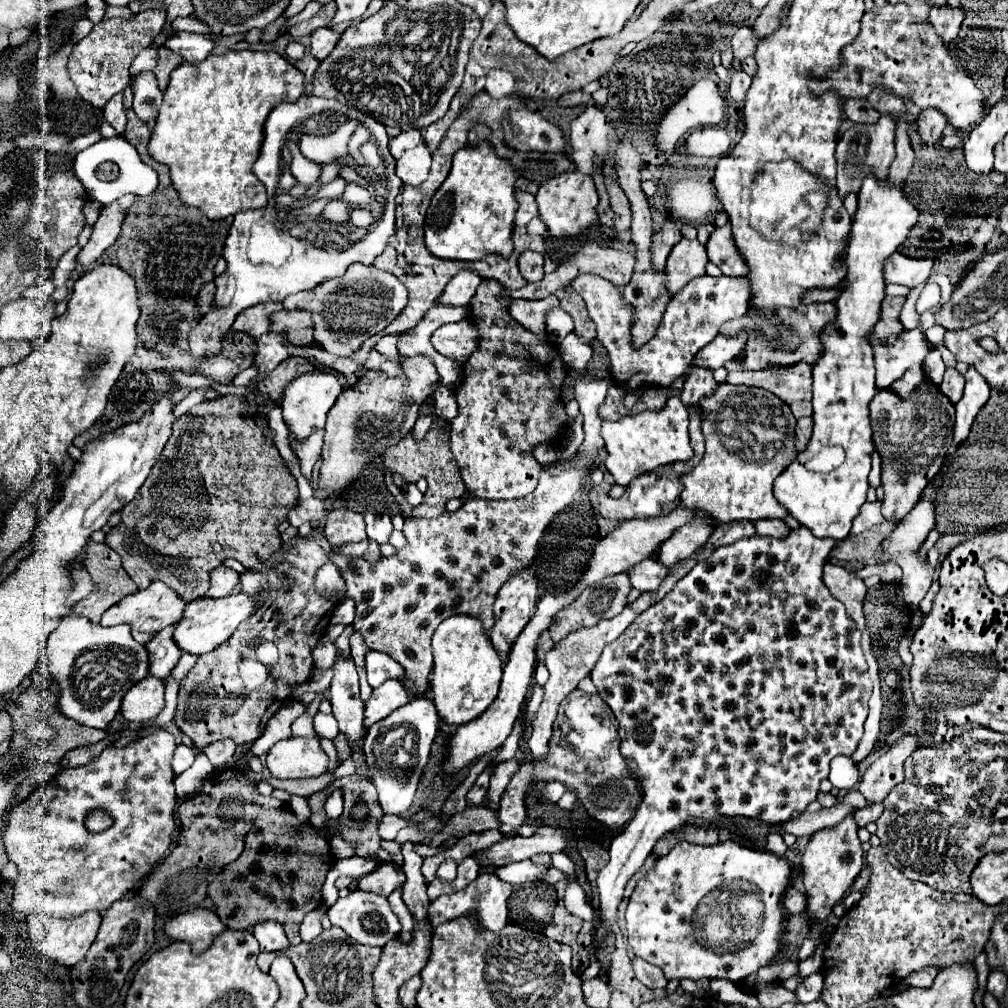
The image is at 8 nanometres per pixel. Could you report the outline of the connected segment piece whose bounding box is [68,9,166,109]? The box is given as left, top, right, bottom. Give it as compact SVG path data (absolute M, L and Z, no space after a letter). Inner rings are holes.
M148 9L130 19L102 19L88 37L78 41L68 57L68 73L76 85L80 97L96 109L102 109L108 99L128 87L128 69L134 57L148 47L166 25L166 13L162 9Z

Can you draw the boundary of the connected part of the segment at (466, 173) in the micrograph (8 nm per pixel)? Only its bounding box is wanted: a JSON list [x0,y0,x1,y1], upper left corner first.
[424,143,518,261]

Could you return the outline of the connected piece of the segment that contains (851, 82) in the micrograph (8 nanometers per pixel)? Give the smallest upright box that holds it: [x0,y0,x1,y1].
[810,3,988,131]

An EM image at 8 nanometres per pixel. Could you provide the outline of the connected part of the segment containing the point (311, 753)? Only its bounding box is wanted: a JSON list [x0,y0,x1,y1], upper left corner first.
[266,737,328,779]

